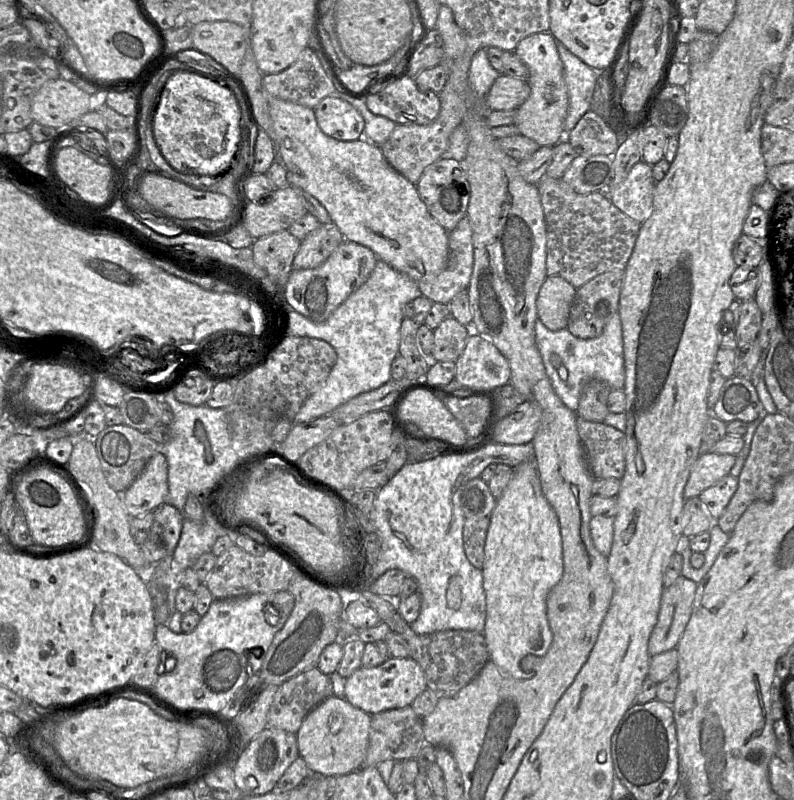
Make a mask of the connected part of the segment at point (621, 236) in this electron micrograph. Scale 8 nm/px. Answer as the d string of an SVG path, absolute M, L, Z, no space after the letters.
M546 176L537 188L546 222L547 276L560 276L578 289L600 274L625 270L641 224L615 207L603 192L578 194L561 179Z

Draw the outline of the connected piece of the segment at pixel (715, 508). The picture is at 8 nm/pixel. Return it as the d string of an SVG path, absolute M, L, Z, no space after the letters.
M728 474L698 496L708 515L716 520L723 513L738 487L738 477Z

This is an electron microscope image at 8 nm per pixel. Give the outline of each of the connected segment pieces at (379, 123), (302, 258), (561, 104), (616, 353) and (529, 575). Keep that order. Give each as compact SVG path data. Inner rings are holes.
M342 94L341 99L353 105L365 121L363 137L376 145L382 145L391 135L397 124L392 120L373 114L366 106L365 100L354 99Z
M320 223L317 229L301 240L292 269L313 269L320 266L342 242L343 235L334 223Z
M549 31L535 33L522 39L513 52L529 70L527 83L530 87L529 97L515 110L514 125L520 135L532 139L539 146L554 147L564 139L564 121L569 104L563 64L555 38Z
M619 312L610 318L602 334L592 339L578 338L567 328L558 331L549 330L538 318L535 322L535 342L555 393L572 411L577 411L582 387L590 379L602 380L611 389L624 388L625 365ZM553 354L557 354L561 358L562 365L558 369L551 361Z
M534 461L524 462L515 467L513 476L507 488L502 496L497 500L496 506L493 510L490 519L490 526L486 536L484 547L484 565L482 568L483 587L486 595L486 624L483 634L489 650L490 660L492 660L499 667L499 669L515 679L526 680L532 678L535 675L535 670L523 670L521 663L522 660L528 655L544 657L552 645L553 633L547 618L547 596L552 588L561 580L563 570L563 544L558 517L544 496L541 480Z

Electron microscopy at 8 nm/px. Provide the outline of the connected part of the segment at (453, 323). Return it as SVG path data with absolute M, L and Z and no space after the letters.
M450 315L434 330L434 350L430 360L456 362L468 337L466 326Z

